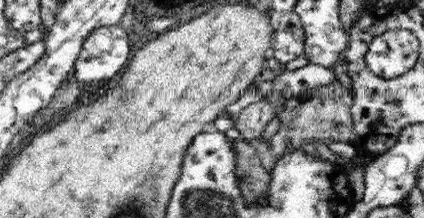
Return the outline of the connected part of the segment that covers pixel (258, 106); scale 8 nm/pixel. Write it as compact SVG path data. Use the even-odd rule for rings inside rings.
M264 97L256 103L250 103L240 111L236 126L240 131L240 138L245 141L256 141L267 125L275 117L275 108Z

